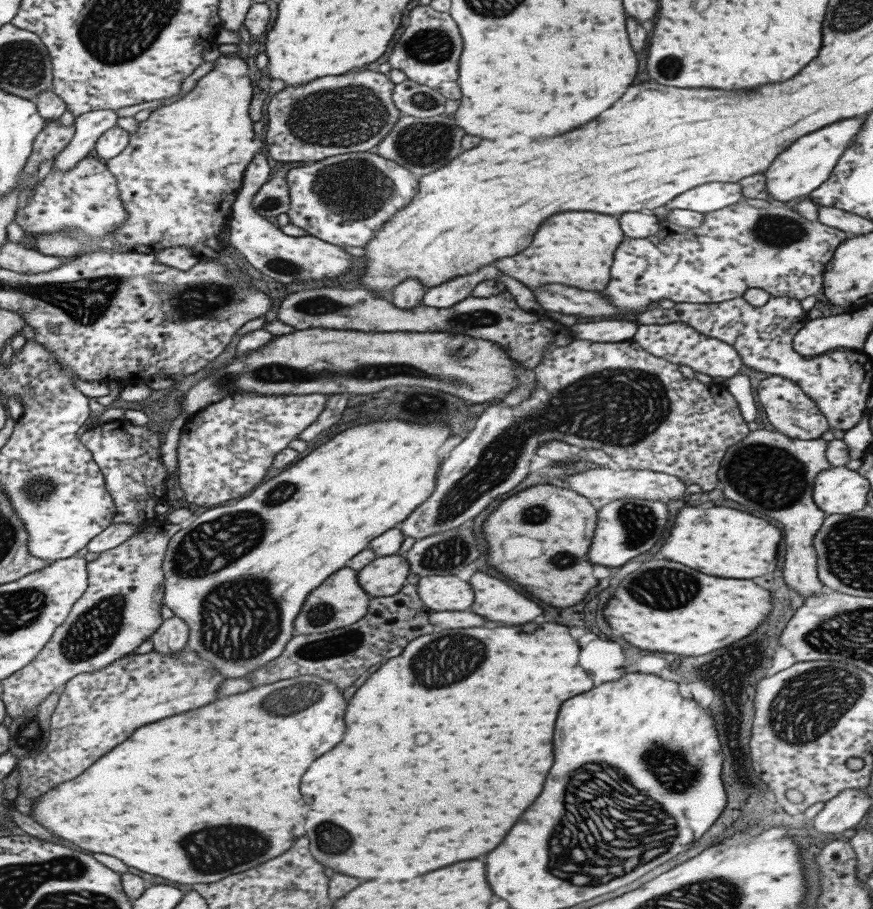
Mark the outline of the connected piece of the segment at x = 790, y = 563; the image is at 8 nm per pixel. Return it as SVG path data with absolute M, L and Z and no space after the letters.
M756 429L725 451L717 469L719 488L725 498L755 510L759 518L781 524L785 544L783 580L804 600L825 590L816 573L812 543L827 514L813 502L812 488L819 472L830 467L825 458L826 446L827 441L821 437L797 440L777 431Z

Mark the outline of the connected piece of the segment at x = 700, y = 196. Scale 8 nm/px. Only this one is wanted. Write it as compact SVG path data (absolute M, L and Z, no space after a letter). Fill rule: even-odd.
M709 182L691 188L675 196L663 208L680 208L693 212L713 212L741 201L742 194L737 182Z

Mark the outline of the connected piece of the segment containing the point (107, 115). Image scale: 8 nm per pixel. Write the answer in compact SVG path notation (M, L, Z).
M109 110L87 112L85 115L75 117L73 123L75 134L68 146L54 156L51 169L66 171L73 168L93 150L102 132L116 126L117 118L115 111Z

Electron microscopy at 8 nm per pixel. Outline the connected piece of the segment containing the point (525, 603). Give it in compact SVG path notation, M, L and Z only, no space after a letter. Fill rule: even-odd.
M473 572L469 577L469 586L475 594L471 612L503 624L525 624L541 614L531 600L515 592L509 584L499 578L487 576L483 572Z

